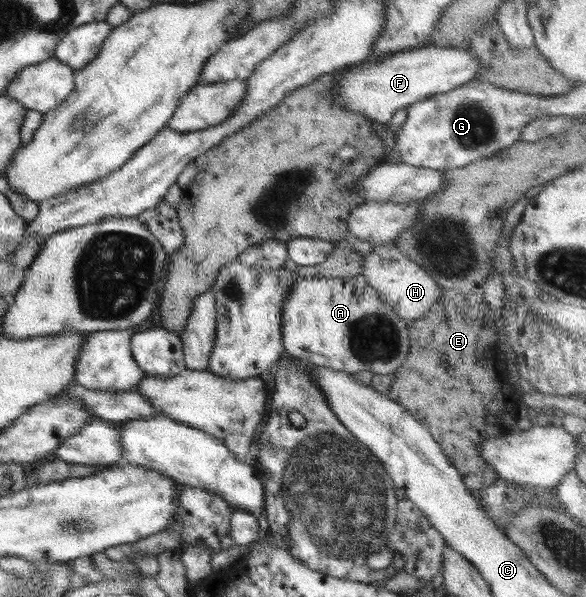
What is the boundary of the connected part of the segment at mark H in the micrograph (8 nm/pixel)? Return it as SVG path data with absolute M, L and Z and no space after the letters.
M392 244L374 247L370 253L363 254L360 274L364 274L368 284L376 288L376 293L380 294L380 300L385 302L388 309L396 311L400 318L409 322L424 317L442 297L442 286L420 264L404 256Z

